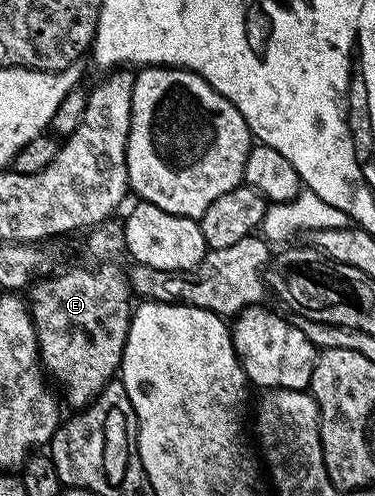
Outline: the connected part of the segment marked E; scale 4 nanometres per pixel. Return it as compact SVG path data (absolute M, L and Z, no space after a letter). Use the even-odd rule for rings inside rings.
M99 263L96 267L71 267L44 277L29 288L29 310L35 323L35 341L40 364L48 376L59 382L62 398L71 409L82 409L94 401L106 383L116 378L123 362L123 350L131 324L133 292L124 268L115 263Z

